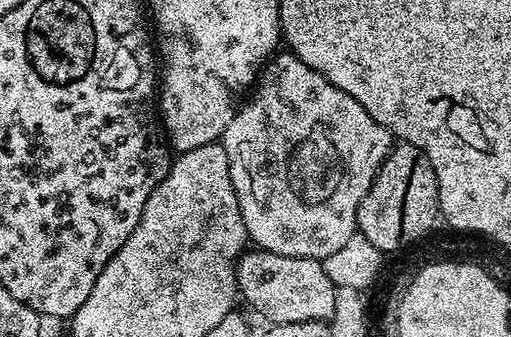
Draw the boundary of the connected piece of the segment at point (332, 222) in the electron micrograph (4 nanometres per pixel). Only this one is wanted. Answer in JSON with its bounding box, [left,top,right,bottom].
[219,53,395,261]

